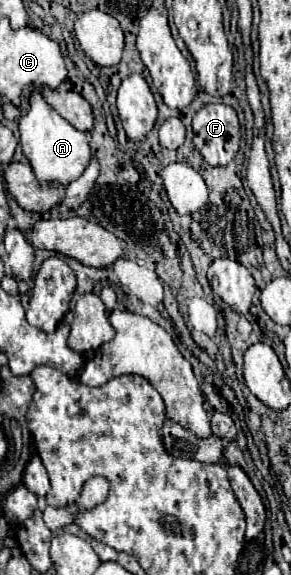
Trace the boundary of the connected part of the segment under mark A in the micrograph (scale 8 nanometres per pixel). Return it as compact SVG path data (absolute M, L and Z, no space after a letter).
M32 92L30 110L20 118L18 126L20 126L19 145L22 146L24 156L30 160L30 166L40 184L58 182L62 186L68 186L86 170L86 166L92 160L86 132L80 132L70 122L66 122L54 108L50 108L50 104L46 104L40 92Z

